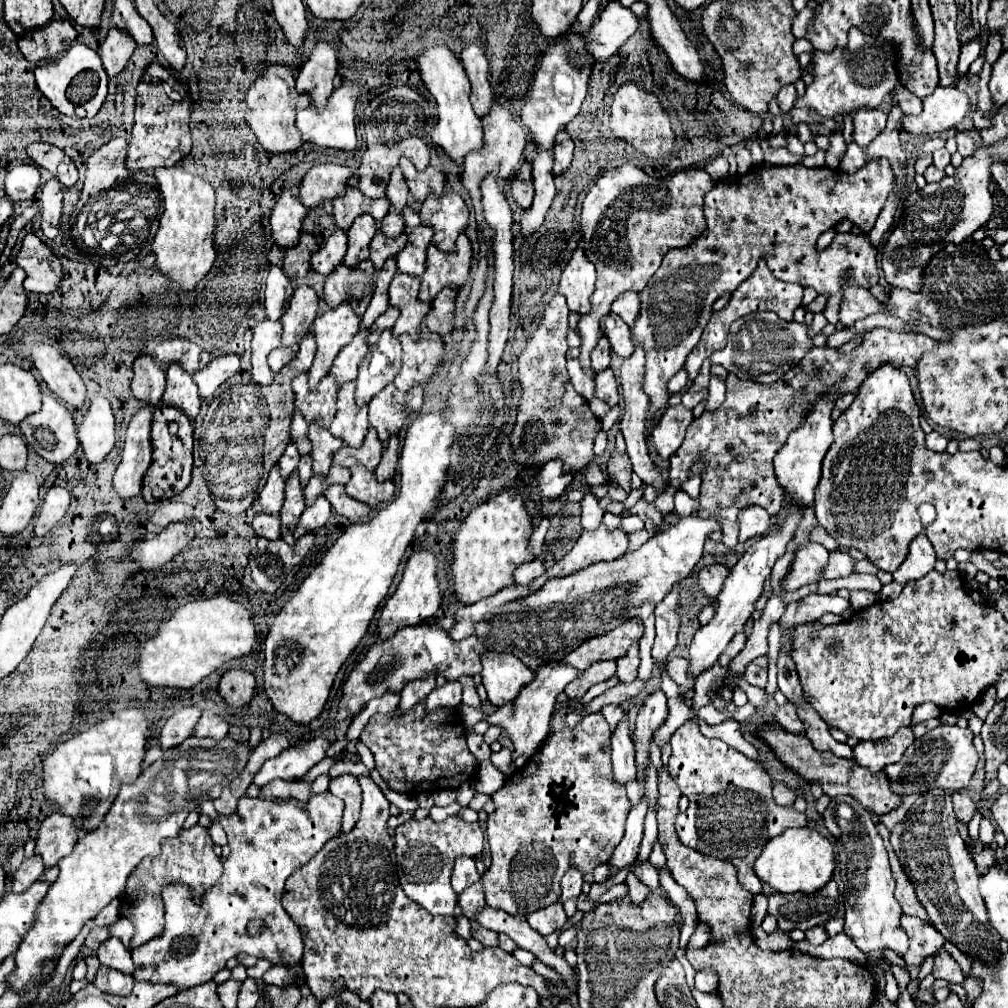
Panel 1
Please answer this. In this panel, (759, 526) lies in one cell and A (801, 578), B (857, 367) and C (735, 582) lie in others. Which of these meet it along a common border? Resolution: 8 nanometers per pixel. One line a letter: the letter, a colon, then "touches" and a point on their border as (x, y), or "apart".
A: apart
B: touches (745, 507)
C: touches (760, 536)

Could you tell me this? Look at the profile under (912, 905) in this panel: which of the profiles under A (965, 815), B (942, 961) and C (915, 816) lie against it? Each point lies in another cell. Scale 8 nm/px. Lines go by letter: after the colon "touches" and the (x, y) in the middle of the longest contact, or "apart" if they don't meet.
A: apart
B: apart
C: touches (907, 877)

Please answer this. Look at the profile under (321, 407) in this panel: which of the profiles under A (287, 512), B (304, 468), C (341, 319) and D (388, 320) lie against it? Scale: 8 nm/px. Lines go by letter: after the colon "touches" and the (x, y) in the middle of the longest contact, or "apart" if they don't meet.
A: apart
B: apart
C: touches (317, 383)
D: apart

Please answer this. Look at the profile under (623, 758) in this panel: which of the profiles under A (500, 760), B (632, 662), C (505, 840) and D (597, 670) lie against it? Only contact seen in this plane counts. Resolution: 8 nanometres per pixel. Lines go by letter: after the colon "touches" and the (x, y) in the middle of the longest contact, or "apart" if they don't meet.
A: apart
B: apart
C: touches (611, 764)
D: apart

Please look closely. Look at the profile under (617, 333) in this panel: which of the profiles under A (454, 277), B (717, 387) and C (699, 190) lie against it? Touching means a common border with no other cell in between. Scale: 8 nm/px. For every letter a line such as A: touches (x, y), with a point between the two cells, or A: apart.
A: apart
B: apart
C: touches (601, 322)

